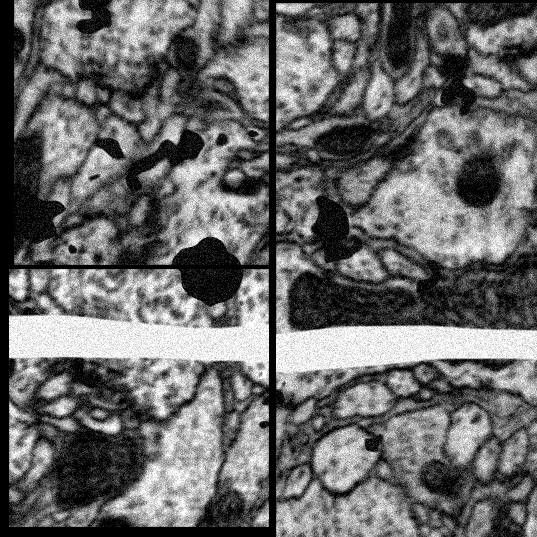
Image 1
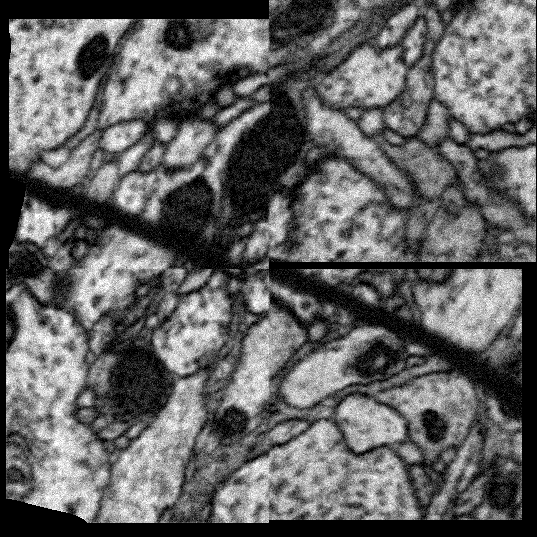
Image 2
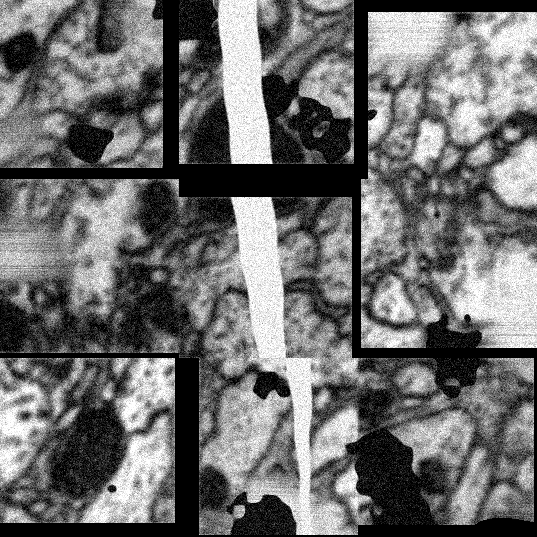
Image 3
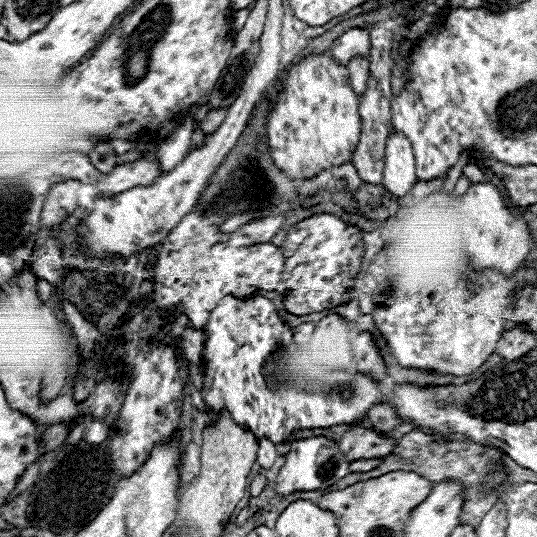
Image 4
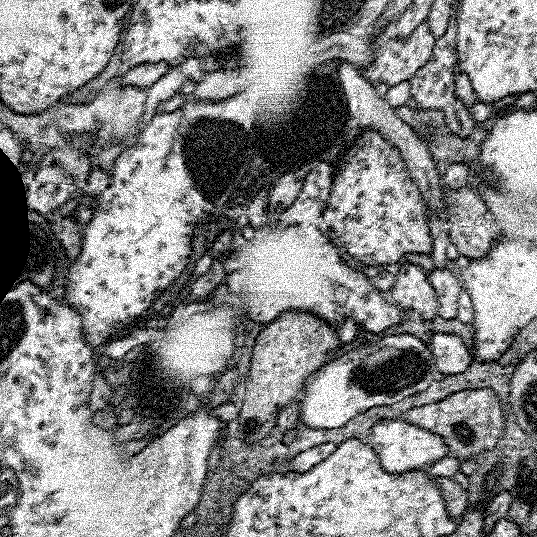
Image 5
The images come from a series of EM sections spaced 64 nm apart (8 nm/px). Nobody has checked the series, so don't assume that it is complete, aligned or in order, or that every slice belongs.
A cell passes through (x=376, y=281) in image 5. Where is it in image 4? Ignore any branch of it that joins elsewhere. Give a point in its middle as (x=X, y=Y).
(x=303, y=333)

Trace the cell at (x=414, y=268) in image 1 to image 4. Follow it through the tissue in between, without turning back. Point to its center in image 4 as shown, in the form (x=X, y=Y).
(x=368, y=359)

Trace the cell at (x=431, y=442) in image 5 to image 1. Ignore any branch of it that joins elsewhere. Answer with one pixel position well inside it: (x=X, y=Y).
(x=343, y=457)

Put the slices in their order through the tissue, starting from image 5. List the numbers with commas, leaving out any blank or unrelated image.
5, 2, 3, 4, 1

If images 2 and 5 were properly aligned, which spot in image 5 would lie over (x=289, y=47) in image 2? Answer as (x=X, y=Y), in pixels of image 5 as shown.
(x=329, y=37)

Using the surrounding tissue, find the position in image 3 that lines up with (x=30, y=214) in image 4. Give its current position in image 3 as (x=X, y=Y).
(x=19, y=216)

